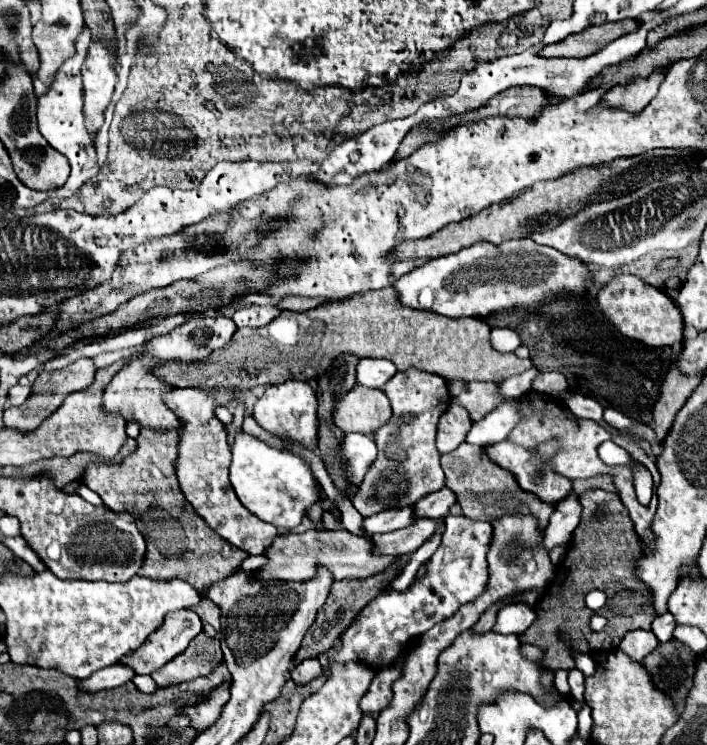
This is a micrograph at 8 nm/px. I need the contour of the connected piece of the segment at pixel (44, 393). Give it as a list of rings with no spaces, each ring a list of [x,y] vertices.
[[[79,359],[79,361],[75,361],[73,365],[69,365],[69,367],[61,369],[61,371],[41,371],[39,381],[35,381],[35,385],[33,385],[31,397],[19,407],[5,409],[5,427],[21,431],[21,433],[35,431],[49,415],[53,415],[61,407],[61,401],[69,393],[89,387],[93,383],[93,377],[95,377],[95,365],[93,365],[91,359]]]

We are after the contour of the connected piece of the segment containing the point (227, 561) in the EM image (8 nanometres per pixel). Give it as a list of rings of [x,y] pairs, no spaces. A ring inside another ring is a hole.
[[[141,429],[135,453],[125,457],[119,465],[89,465],[83,481],[89,489],[101,495],[111,511],[131,513],[135,517],[135,523],[147,543],[145,565],[139,569],[139,575],[155,581],[183,579],[203,597],[203,589],[207,589],[207,585],[213,585],[215,581],[239,571],[249,553],[235,549],[235,545],[211,531],[211,527],[183,497],[175,473],[175,457],[179,453],[177,447],[179,433],[175,429],[165,433]]]

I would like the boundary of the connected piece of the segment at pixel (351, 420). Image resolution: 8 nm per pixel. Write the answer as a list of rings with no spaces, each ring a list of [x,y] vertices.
[[[357,385],[335,407],[333,421],[345,433],[373,435],[391,417],[391,403],[381,389]]]

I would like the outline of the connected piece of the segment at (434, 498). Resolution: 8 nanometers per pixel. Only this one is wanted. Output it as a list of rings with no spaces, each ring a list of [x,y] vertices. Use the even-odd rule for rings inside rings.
[[[443,487],[441,491],[429,493],[421,501],[417,501],[415,503],[415,515],[417,517],[431,517],[431,519],[445,517],[455,503],[457,503],[455,493],[451,493],[451,489],[447,489],[447,487]]]

